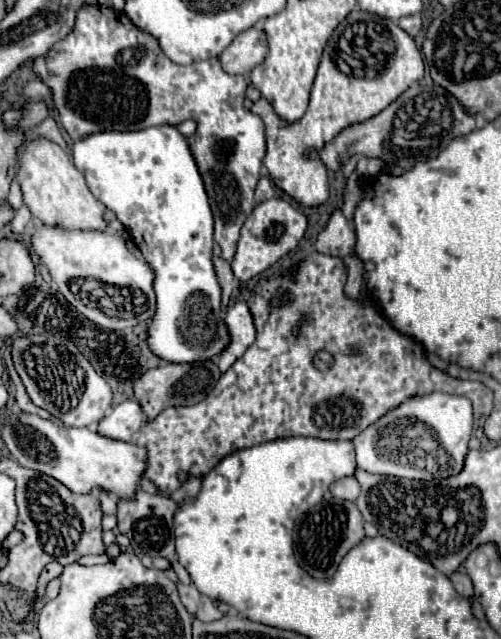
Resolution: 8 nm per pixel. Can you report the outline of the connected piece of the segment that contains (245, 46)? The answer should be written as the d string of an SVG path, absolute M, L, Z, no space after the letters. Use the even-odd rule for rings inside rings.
M253 26L241 32L221 54L221 64L227 74L249 74L267 54L267 38L261 28Z

